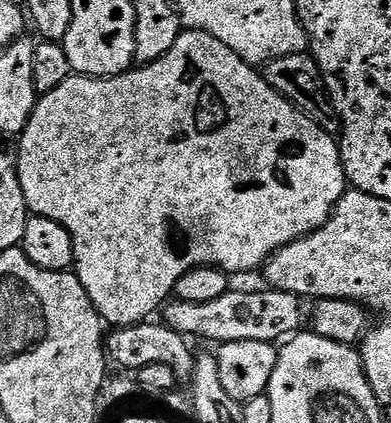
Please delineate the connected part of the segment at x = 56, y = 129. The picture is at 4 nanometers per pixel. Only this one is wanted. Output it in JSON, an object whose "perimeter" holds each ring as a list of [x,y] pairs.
{"perimeter":[[[188,29],[182,30],[181,36],[175,41],[175,45],[171,45],[169,52],[159,61],[134,66],[123,75],[115,75],[107,79],[95,79],[88,75],[74,74],[73,78],[63,81],[63,85],[59,85],[59,89],[51,89],[51,93],[40,96],[37,101],[37,108],[31,113],[31,121],[27,121],[25,131],[19,137],[19,146],[16,148],[16,152],[17,172],[21,178],[25,206],[29,208],[32,214],[39,217],[51,217],[51,221],[59,221],[59,225],[63,225],[63,229],[67,229],[67,233],[71,233],[71,241],[75,241],[75,261],[73,262],[72,270],[79,277],[83,289],[87,289],[87,297],[91,297],[91,301],[98,313],[101,314],[102,320],[113,329],[133,327],[136,323],[146,322],[152,316],[149,314],[157,306],[158,310],[170,298],[172,289],[179,281],[179,277],[183,277],[183,273],[187,273],[191,269],[196,267],[219,267],[223,271],[236,273],[236,271],[253,271],[256,267],[257,270],[264,268],[269,259],[287,244],[294,243],[296,239],[310,235],[313,231],[318,231],[331,218],[333,210],[337,208],[337,202],[344,197],[347,190],[347,180],[345,170],[341,164],[341,148],[338,140],[334,136],[327,134],[318,123],[311,121],[311,117],[304,115],[290,99],[284,99],[265,80],[264,74],[254,64],[243,62],[236,53],[231,49],[227,49],[227,45],[223,45],[223,41],[219,41],[219,37],[211,37],[202,31]]]}

